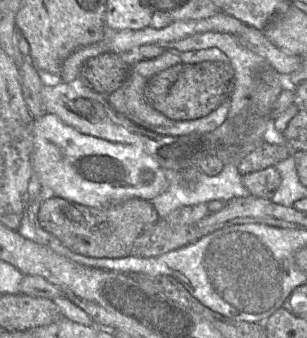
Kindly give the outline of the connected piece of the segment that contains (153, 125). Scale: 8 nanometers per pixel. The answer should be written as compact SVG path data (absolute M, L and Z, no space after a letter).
M207 48L201 50L177 51L175 49L166 49L161 55L153 59L138 59L131 66L129 76L122 87L107 94L108 102L125 117L134 121L139 127L144 128L161 135L182 136L192 133L209 133L219 127L227 118L230 109L230 98L224 101L219 107L208 115L193 120L173 120L154 109L144 96L144 88L147 80L179 63L196 64L204 61L222 61L230 62L224 52L218 48Z

